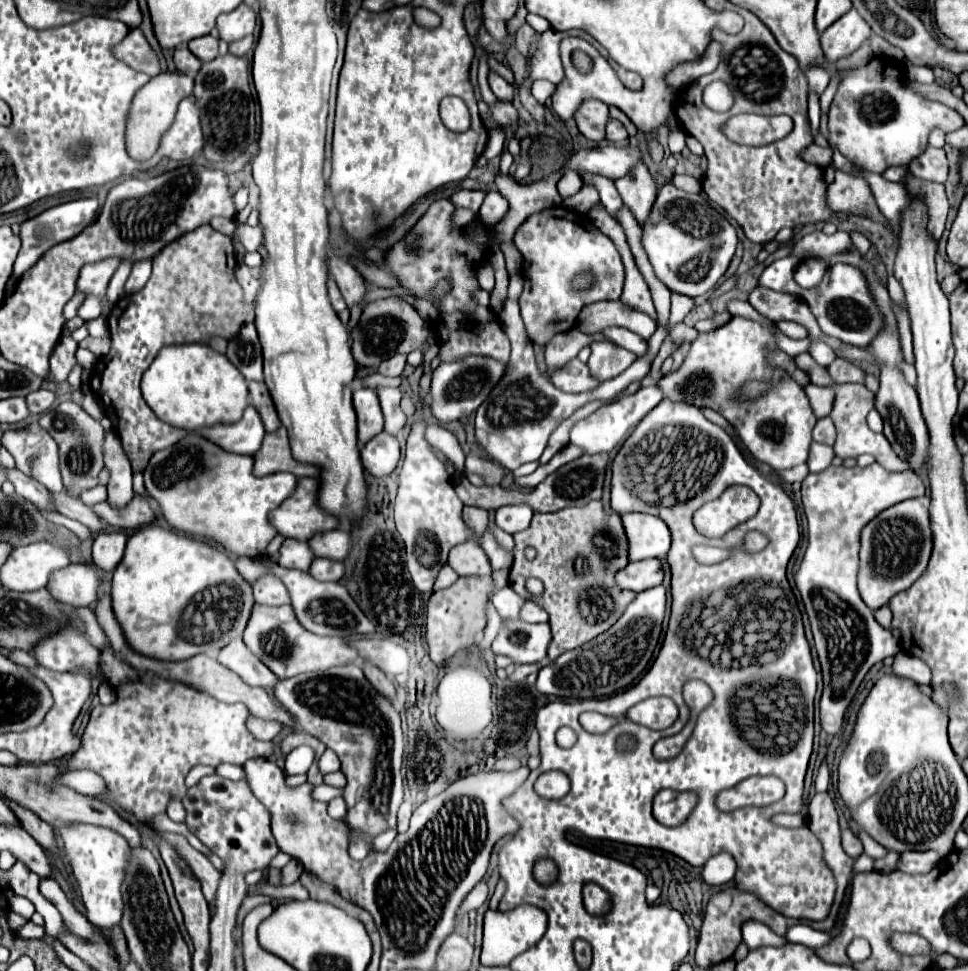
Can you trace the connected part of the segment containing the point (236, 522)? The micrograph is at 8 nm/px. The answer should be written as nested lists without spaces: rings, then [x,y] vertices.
[[[193,431],[173,447],[157,451],[143,475],[147,493],[159,501],[171,527],[213,539],[233,555],[259,557],[265,555],[267,543],[277,535],[267,515],[293,493],[297,477],[291,473],[253,477],[251,469],[253,457],[227,453]]]

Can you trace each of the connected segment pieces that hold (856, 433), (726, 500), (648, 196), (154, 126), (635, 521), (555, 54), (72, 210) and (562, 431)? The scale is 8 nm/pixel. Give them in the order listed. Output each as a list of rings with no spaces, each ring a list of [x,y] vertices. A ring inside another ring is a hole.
[[[833,383],[831,389],[835,391],[835,401],[833,401],[833,411],[829,413],[829,417],[833,419],[835,427],[837,427],[837,441],[835,441],[835,455],[839,455],[841,459],[847,459],[847,457],[859,457],[863,453],[871,453],[877,463],[881,467],[885,467],[887,471],[907,471],[909,469],[909,463],[903,461],[901,457],[895,455],[895,451],[891,449],[889,441],[885,439],[883,433],[873,433],[869,427],[867,427],[867,413],[873,409],[873,401],[875,401],[875,395],[865,387],[865,385],[859,385],[859,383],[845,383],[845,385],[837,385]]]
[[[733,485],[715,501],[705,503],[695,515],[693,523],[699,533],[707,537],[725,535],[735,525],[753,517],[759,509],[759,497],[745,485]]]
[[[639,163],[631,175],[625,175],[615,181],[615,187],[637,223],[643,227],[649,219],[653,203],[657,199],[657,185],[647,171],[645,163]]]
[[[159,73],[151,77],[151,81],[145,83],[135,93],[131,101],[131,109],[127,113],[127,137],[125,137],[127,153],[135,161],[147,161],[155,155],[163,133],[173,125],[179,101],[191,93],[193,93],[193,77],[183,73]]]
[[[625,513],[623,527],[629,541],[629,561],[641,559],[665,559],[671,547],[669,527],[655,515],[645,513]]]
[[[571,29],[571,31],[545,31],[541,35],[539,47],[531,59],[531,81],[535,79],[547,79],[551,83],[559,83],[563,79],[563,65],[561,65],[561,57],[559,57],[559,43],[563,37],[576,36],[582,38],[595,48],[600,44],[588,33],[579,30]]]
[[[77,199],[77,201],[71,201],[71,203],[63,203],[63,205],[51,207],[51,209],[43,211],[41,215],[37,215],[37,217],[21,223],[21,233],[19,233],[19,237],[21,237],[21,243],[23,243],[23,245],[21,245],[19,257],[15,259],[11,279],[17,281],[17,279],[19,279],[31,265],[35,265],[35,263],[39,261],[39,257],[41,257],[47,249],[51,249],[53,245],[57,245],[57,243],[61,243],[61,241],[67,241],[67,239],[71,239],[71,237],[75,237],[75,235],[79,235],[79,233],[93,221],[97,209],[99,209],[97,199]]]
[[[565,419],[565,421],[553,431],[553,435],[549,437],[549,443],[547,443],[543,455],[539,457],[539,465],[545,465],[557,451],[561,451],[561,449],[569,443],[569,431],[571,431],[571,427],[573,427],[575,423],[577,423],[577,419]]]

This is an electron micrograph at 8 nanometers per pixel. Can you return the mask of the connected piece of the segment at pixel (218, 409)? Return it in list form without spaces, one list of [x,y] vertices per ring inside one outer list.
[[[205,343],[171,345],[159,351],[157,359],[143,373],[141,391],[153,413],[167,425],[201,429],[219,423],[235,423],[249,405],[247,381],[239,369]]]

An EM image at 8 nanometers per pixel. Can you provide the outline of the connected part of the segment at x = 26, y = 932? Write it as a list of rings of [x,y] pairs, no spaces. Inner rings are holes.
[[[28,921],[22,928],[21,931],[17,931],[21,937],[27,937],[27,939],[31,939],[31,937],[43,937],[45,935],[45,927],[35,925],[33,922]]]

